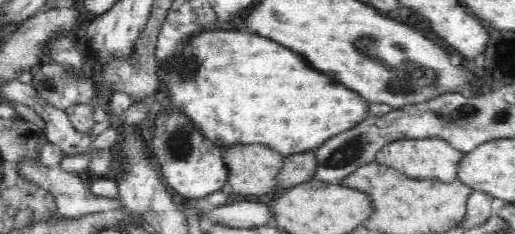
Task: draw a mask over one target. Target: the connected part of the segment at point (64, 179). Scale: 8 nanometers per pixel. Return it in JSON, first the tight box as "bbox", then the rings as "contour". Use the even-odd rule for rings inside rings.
{"bbox":[18,160,124,218],"contour":[[[25,160],[20,164],[20,171],[18,172],[20,172],[20,177],[24,176],[24,180],[30,180],[32,184],[36,184],[36,186],[40,186],[40,189],[52,194],[54,201],[57,203],[57,217],[78,218],[91,213],[102,213],[104,211],[120,209],[120,207],[124,206],[120,198],[100,197],[92,193],[90,188],[82,183],[82,179],[78,176],[78,173],[68,173],[61,167],[48,167],[41,162]]]}

